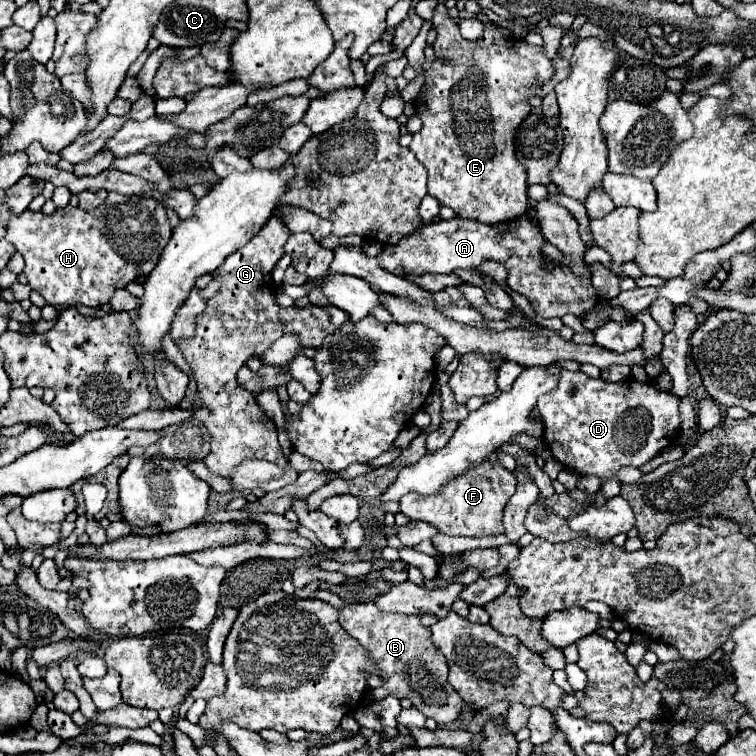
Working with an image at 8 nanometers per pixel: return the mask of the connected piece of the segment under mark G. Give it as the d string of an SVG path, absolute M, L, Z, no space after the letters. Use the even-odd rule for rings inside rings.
M273 215L265 227L259 231L259 235L255 235L245 247L241 247L239 251L235 251L233 255L229 255L225 259L225 281L221 281L221 289L215 297L211 297L207 301L207 309L205 313L201 313L197 317L197 331L195 337L191 341L179 343L179 349L183 351L189 367L193 369L195 377L197 377L198 403L184 397L179 406L182 409L195 408L193 417L199 420L213 435L211 439L211 451L209 455L203 459L205 465L211 469L211 473L221 475L221 477L231 477L235 467L239 467L245 459L265 459L271 461L279 467L287 467L287 459L281 451L281 445L277 441L277 429L273 425L271 419L267 419L267 415L263 413L263 409L259 407L257 399L253 397L253 393L249 395L249 391L237 381L237 371L247 365L247 361L251 357L261 359L265 355L265 351L269 349L269 345L273 341L277 341L281 335L285 333L293 333L301 339L301 343L323 343L323 339L335 331L341 329L343 323L349 321L349 315L333 305L329 307L317 307L317 305L309 305L309 307L281 307L275 303L275 287L273 287L273 277L271 271L275 269L277 261L283 257L283 245L285 239L289 237L289 229Z

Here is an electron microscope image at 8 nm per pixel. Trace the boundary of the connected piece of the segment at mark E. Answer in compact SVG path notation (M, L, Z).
M437 3L431 23L437 29L433 43L435 61L425 63L425 85L415 99L415 111L423 121L423 129L413 135L409 149L423 163L429 173L429 195L437 197L441 205L451 207L459 217L475 219L479 223L501 223L501 219L515 219L527 213L527 175L523 163L515 155L515 133L521 121L531 113L527 103L537 95L537 89L547 85L555 73L545 49L523 39L503 37L493 25L485 25L479 41L459 37L457 21L449 17L445 3Z

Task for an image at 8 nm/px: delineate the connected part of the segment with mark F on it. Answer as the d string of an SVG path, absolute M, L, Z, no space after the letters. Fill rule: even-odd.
M481 463L477 471L465 471L461 479L453 479L449 487L441 487L437 495L421 497L421 495L405 495L401 499L399 509L413 521L433 523L445 535L465 535L465 537L485 537L503 533L501 519L503 509L509 503L517 485L517 477L501 465Z

